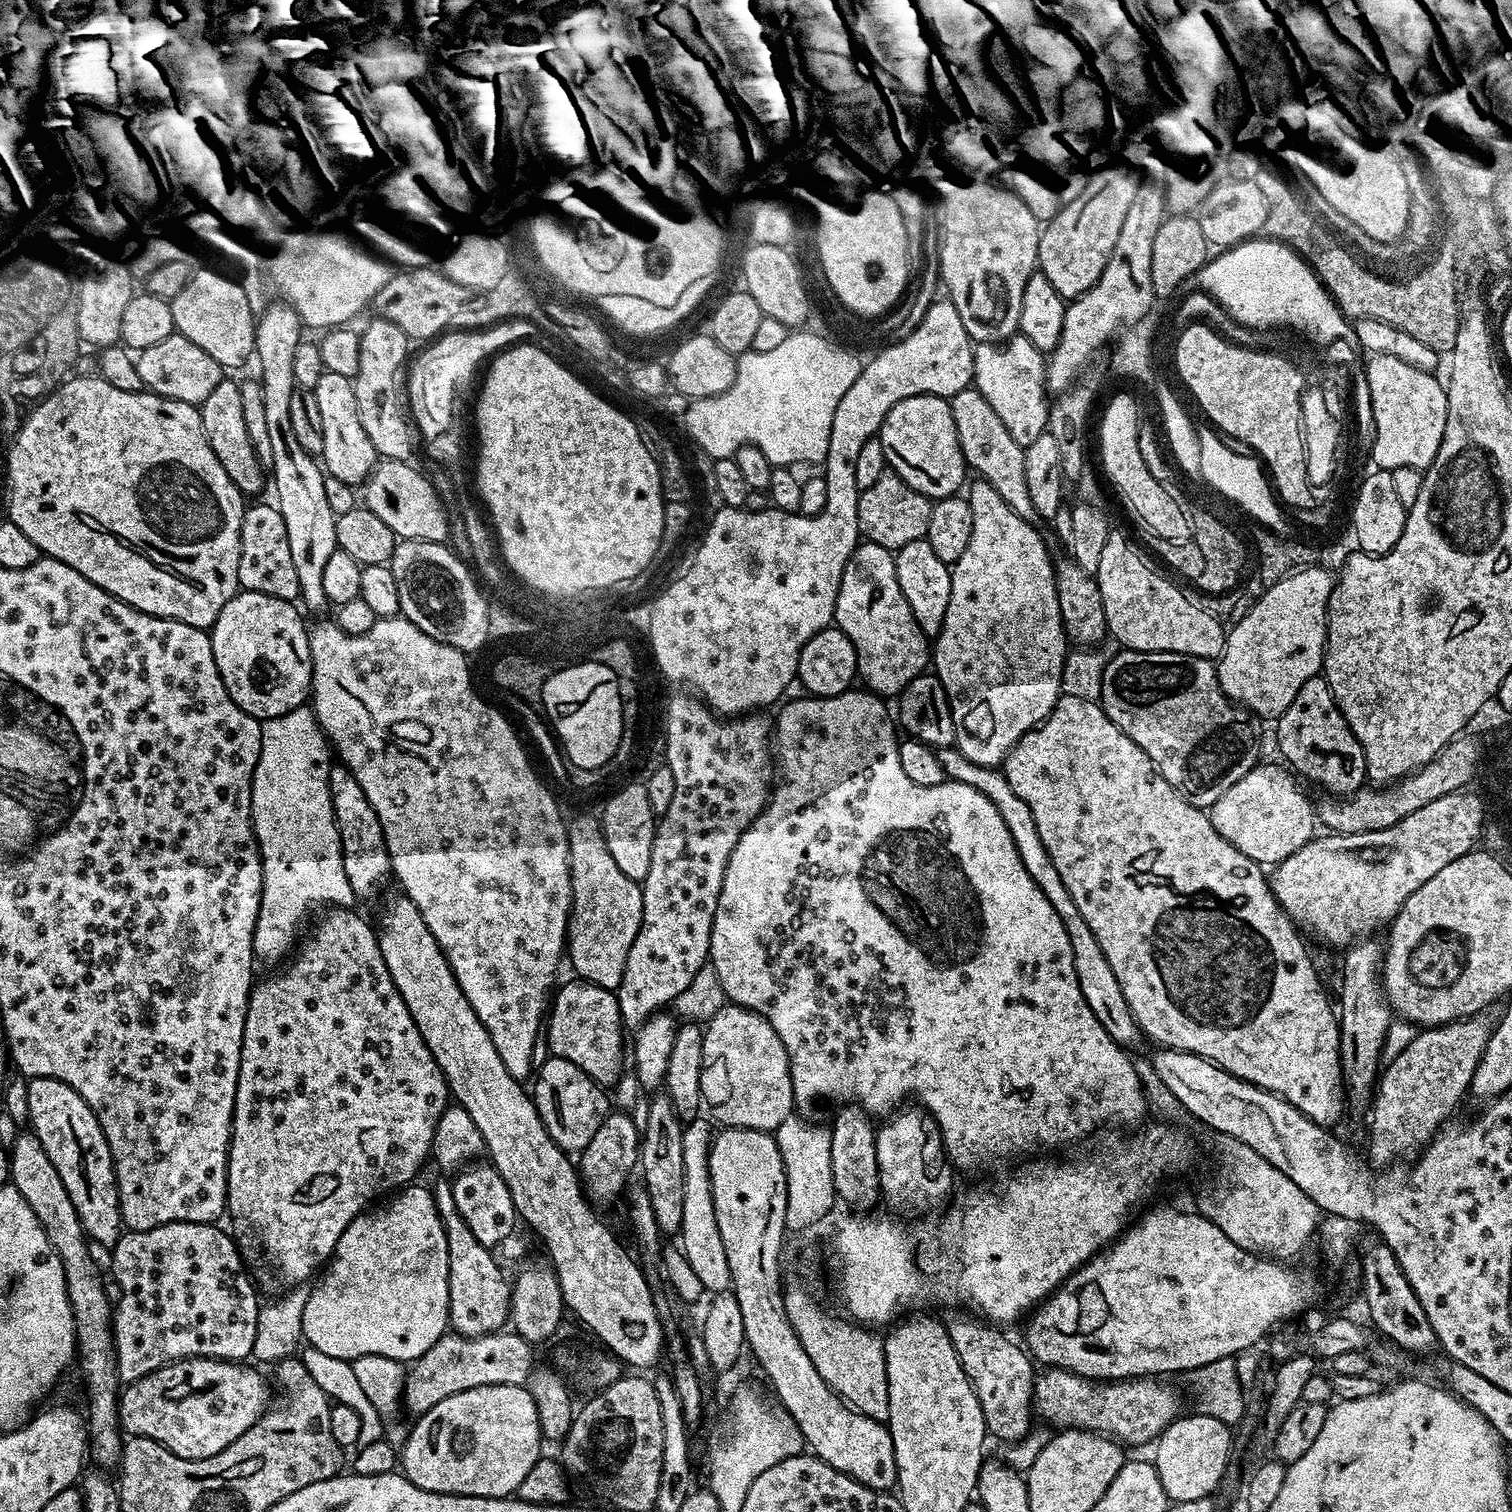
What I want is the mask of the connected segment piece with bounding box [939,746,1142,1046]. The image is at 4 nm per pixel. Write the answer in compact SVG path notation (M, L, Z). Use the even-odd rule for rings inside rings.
M955 748L939 749L940 761L944 767L944 775L949 780L957 780L966 786L974 786L994 806L998 806L998 814L1002 814L1002 822L1010 830L1014 842L1018 846L1018 854L1022 858L1022 866L1030 878L1034 878L1036 885L1046 894L1046 902L1054 906L1054 914L1062 918L1062 926L1066 926L1066 938L1070 938L1070 950L1074 954L1074 970L1078 974L1078 986L1082 990L1082 998L1094 1010L1094 1018L1102 1022L1102 1030L1114 1038L1114 1042L1121 1046L1136 1044L1142 1040L1142 1033L1130 1006L1126 1002L1126 994L1122 994L1122 986L1118 986L1118 978L1114 978L1114 970L1110 970L1110 962L1106 962L1106 954L1102 954L1102 946L1098 946L1098 938L1094 938L1094 930L1086 926L1086 918L1078 914L1078 906L1074 906L1074 898L1070 898L1070 890L1066 890L1066 882L1062 882L1062 874L1050 862L1050 854L1046 854L1046 846L1042 846L1042 838L1038 838L1038 826L1034 826L1034 814L1030 814L1030 806L1014 794L1010 782L1004 777L1000 768L987 768L978 766L978 762L970 762Z

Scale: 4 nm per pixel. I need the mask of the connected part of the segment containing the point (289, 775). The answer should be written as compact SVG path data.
M308 706L295 708L278 718L263 721L260 729L262 750L252 779L252 829L256 831L256 845L260 847L264 877L252 951L257 961L283 961L293 951L298 940L296 931L315 904L348 906L353 903L354 897L346 878L346 866L342 866L342 846L330 802L330 741L320 729L316 713Z

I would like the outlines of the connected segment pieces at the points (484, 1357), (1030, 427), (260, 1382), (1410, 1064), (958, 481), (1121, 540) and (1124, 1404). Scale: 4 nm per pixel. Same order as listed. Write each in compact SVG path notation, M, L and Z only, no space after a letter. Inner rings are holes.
M513 1330L491 1332L488 1336L441 1336L426 1354L422 1354L407 1369L404 1378L403 1407L413 1414L428 1412L442 1398L474 1390L478 1386L527 1385L533 1371L533 1349Z
M1019 334L1004 341L1003 344L976 344L972 350L974 374L972 379L975 388L990 402L994 414L1002 426L1006 426L1010 438L1018 442L1020 448L1026 449L1038 434L1048 431L1048 409L1050 393L1047 389L1045 353L1030 342L1030 338Z
M195 1356L194 1358L186 1358L185 1360L176 1360L173 1364L167 1364L166 1366L162 1366L158 1370L154 1370L150 1374L146 1374L142 1378L138 1378L137 1380L131 1381L127 1385L128 1388L119 1393L118 1399L120 1402L120 1427L123 1429L125 1433L127 1433L128 1436L145 1436L146 1438L150 1438L154 1442L158 1442L162 1446L166 1446L169 1448L171 1452L174 1454L178 1454L178 1458L186 1458L187 1460L197 1460L198 1458L214 1458L214 1454L222 1454L222 1450L226 1450L226 1446L230 1446L230 1442L234 1442L238 1438L242 1438L242 1434L246 1434L246 1430L250 1430L250 1426L254 1426L254 1422L258 1422L258 1418L262 1418L264 1416L264 1413L268 1411L270 1405L273 1403L272 1400L272 1388L273 1385L270 1383L268 1385L268 1380L266 1377L263 1376L262 1373L259 1372L256 1368L247 1368L249 1365L244 1362L237 1362L234 1360L215 1360L214 1358L202 1358L201 1356Z
M1477 1014L1474 1016L1467 1017L1462 1020L1453 1020L1450 1024L1438 1024L1435 1026L1425 1027L1423 1030L1417 1031L1416 1037L1413 1038L1413 1041L1410 1042L1408 1046L1396 1057L1392 1058L1387 1066L1383 1069L1381 1076L1379 1077L1375 1093L1373 1095L1373 1103L1370 1110L1370 1142L1368 1144L1368 1152L1372 1161L1378 1164L1386 1164L1392 1161L1395 1156L1404 1156L1413 1152L1417 1153L1423 1149L1423 1146L1426 1146L1429 1141L1439 1132L1440 1128L1443 1127L1444 1123L1447 1123L1451 1116L1450 1114L1457 1108L1460 1100L1463 1098L1464 1094L1467 1095L1467 1092L1470 1089L1470 1084L1474 1078L1475 1068L1479 1064L1479 1060L1483 1056L1483 1051L1487 1048L1488 1039L1492 1036L1493 1031L1493 1021L1487 1020L1487 1015Z
M915 396L898 402L898 406L886 414L878 439L884 451L885 465L933 501L955 496L965 487L964 455L962 446L958 446L958 430L954 430L952 405L945 397Z
M1116 530L1109 531L1102 559L1094 573L1102 594L1111 639L1133 652L1177 652L1212 660L1224 650L1225 625L1220 625L1204 608L1199 608L1188 596L1183 596L1164 576L1159 576L1128 545L1128 540Z
M1045 1367L1044 1372L1034 1380L1034 1408L1045 1416L1057 1429L1080 1428L1084 1432L1099 1432L1121 1445L1148 1444L1161 1436L1172 1421L1181 1415L1180 1396L1167 1384L1167 1379L1155 1376L1138 1376L1130 1380L1109 1380L1101 1382L1088 1380L1064 1368Z

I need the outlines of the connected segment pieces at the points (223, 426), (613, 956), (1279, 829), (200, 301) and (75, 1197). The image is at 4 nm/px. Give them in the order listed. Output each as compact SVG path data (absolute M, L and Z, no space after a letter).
M225 378L214 386L214 391L199 405L200 417L206 438L210 442L210 450L222 462L222 470L234 482L234 486L245 497L256 496L266 484L266 468L260 463L258 454L254 454L254 446L250 442L250 434L246 434L246 418L242 418L242 394L239 383Z
M576 816L567 821L570 882L572 883L572 912L568 915L566 956L572 959L577 977L603 988L620 987L626 966L626 954L638 938L642 926L643 887L626 878L606 846L604 827L593 816Z
M1257 763L1246 775L1238 778L1238 782L1234 782L1234 786L1230 786L1230 790L1226 790L1226 794L1222 794L1222 798L1207 809L1207 814L1214 830L1218 830L1218 834L1222 834L1222 838L1226 838L1234 850L1242 850L1246 858L1261 866L1275 866L1314 839L1318 832L1318 812L1314 804L1308 801L1307 794L1296 785L1297 777L1287 767L1279 763L1264 763Z
M197 267L186 286L178 290L170 303L175 331L190 338L194 346L206 350L206 354L210 354L210 358L214 358L214 362L218 362L221 368L240 368L247 360L253 359L256 350L257 317L246 298L243 283L236 281L235 284L230 277L223 276L212 268Z
M34 1076L27 1081L29 1098L29 1116L31 1131L42 1142L50 1162L54 1162L54 1170L62 1178L62 1186L66 1186L66 1194L70 1194L70 1202L74 1202L74 1210L78 1210L78 1218L84 1227L84 1234L93 1245L115 1245L122 1235L120 1219L120 1195L116 1185L116 1168L112 1165L112 1151L106 1142L106 1134L98 1122L96 1115L86 1106L86 1102L66 1082Z

